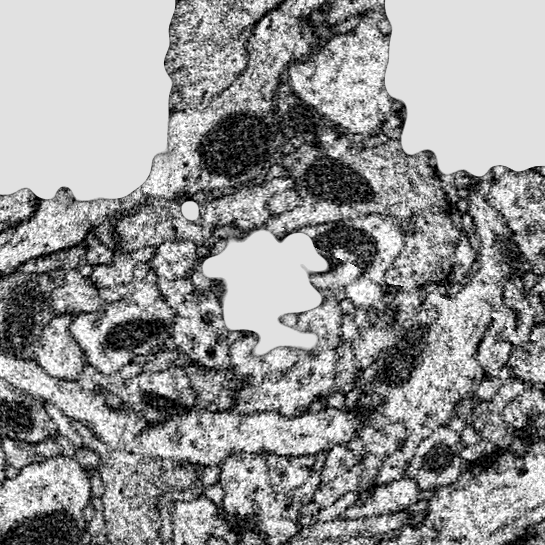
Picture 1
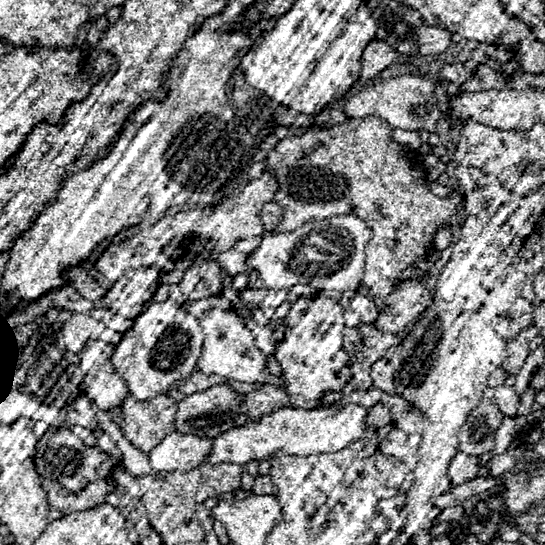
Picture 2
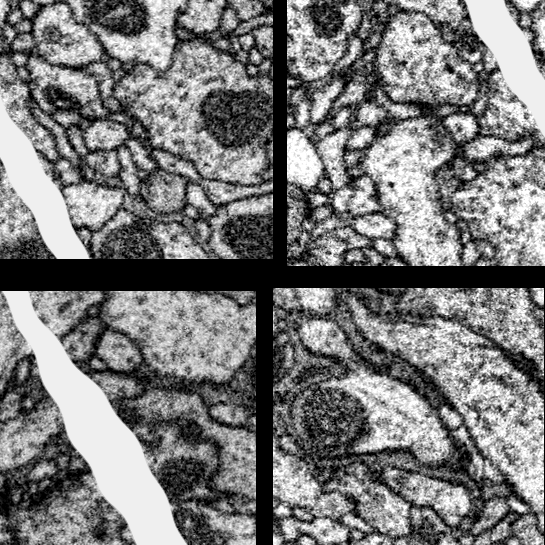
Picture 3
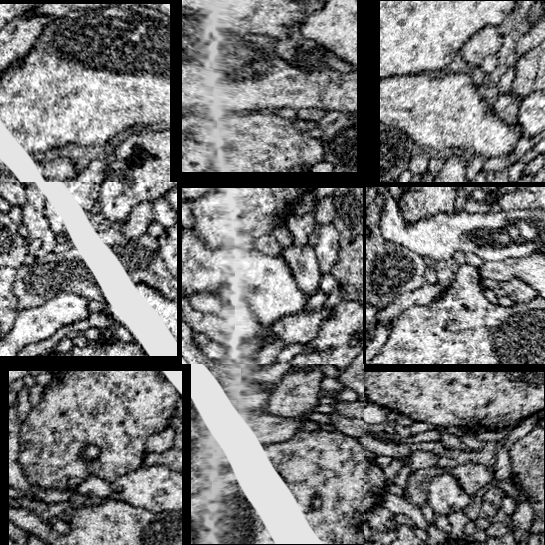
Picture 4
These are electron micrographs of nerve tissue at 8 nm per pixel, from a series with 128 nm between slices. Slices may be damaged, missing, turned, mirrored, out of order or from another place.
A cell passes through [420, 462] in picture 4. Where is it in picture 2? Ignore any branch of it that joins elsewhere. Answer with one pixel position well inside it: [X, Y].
[476, 437]

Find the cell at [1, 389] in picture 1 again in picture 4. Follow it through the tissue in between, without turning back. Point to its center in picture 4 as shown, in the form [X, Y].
[122, 404]

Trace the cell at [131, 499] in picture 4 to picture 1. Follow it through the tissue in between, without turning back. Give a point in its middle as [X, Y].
[192, 523]

